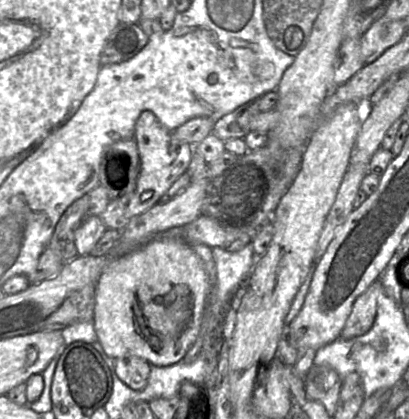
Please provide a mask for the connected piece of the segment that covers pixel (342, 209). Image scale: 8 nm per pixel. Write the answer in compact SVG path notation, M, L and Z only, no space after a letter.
M368 164L349 165L337 192L336 199L326 218L313 264L318 263L333 240L336 231L354 210L353 202L360 190L360 184L368 172Z

